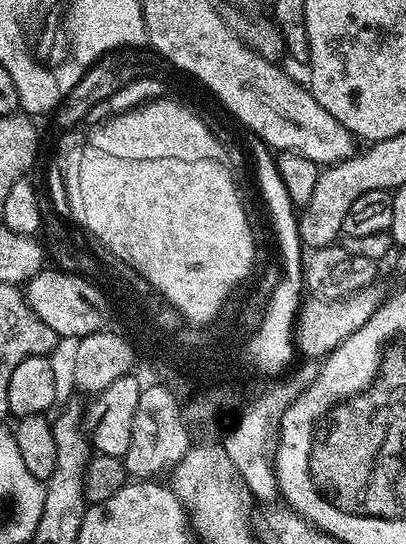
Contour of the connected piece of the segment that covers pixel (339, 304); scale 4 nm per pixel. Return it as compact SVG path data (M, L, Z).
M375 280L371 286L360 288L343 298L319 298L310 296L298 307L298 320L294 323L294 345L303 359L325 359L356 328L368 324L371 316L380 309L388 296L388 290Z

